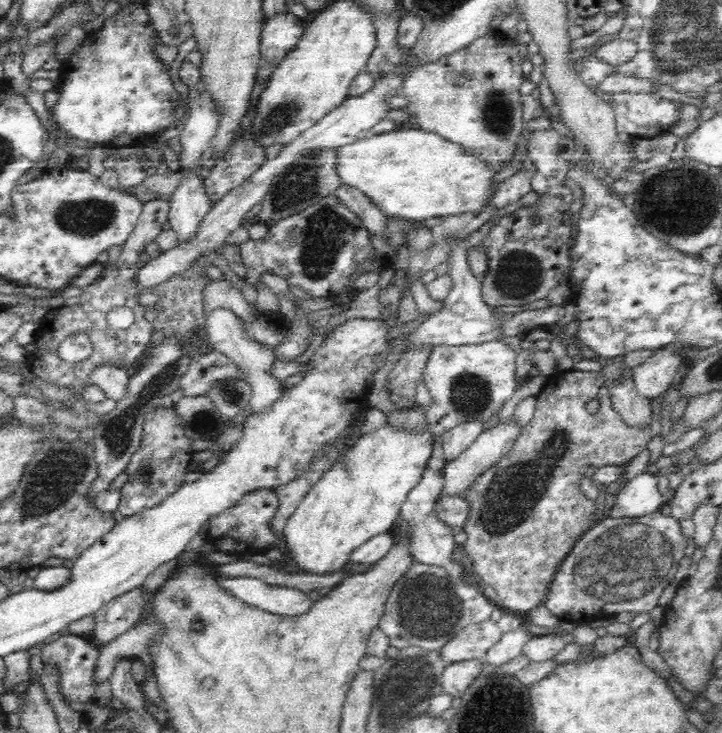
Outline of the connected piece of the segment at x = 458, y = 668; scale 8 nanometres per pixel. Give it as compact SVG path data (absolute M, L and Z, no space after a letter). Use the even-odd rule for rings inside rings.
M460 659L450 661L440 673L439 686L441 692L458 697L464 685L479 667L477 659Z

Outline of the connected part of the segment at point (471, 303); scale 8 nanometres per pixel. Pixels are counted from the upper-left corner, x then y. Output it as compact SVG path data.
M458 241L449 256L447 265L454 278L454 285L442 298L442 308L430 315L418 329L408 338L407 342L417 341L424 337L430 344L446 343L449 345L480 344L492 340L509 340L508 318L509 309L492 306L481 297L479 278L472 272L465 260L466 247Z

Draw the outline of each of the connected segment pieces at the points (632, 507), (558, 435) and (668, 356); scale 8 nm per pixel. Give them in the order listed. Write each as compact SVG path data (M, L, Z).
M636 474L626 482L621 481L620 485L622 490L616 496L610 516L643 516L659 511L666 504L666 497L662 495L656 475Z
M556 371L553 375L547 376L547 381L541 388L541 391L537 395L536 404L532 418L526 422L522 434L518 436L516 444L512 448L501 456L498 460L488 465L488 468L480 474L476 474L466 490L464 490L463 496L468 504L468 518L466 522L462 524L462 530L466 534L466 542L461 545L464 554L466 554L469 567L476 573L476 576L483 582L483 586L490 586L496 594L497 602L502 608L507 611L522 611L528 612L532 608L536 607L544 600L545 592L547 591L547 584L550 582L553 572L556 570L557 564L564 559L564 556L572 549L574 542L579 540L584 532L587 532L589 528L596 525L598 520L592 520L590 516L596 514L596 508L598 504L594 504L592 498L576 498L576 488L581 488L581 481L584 477L584 468L594 464L598 467L602 463L616 463L616 464L628 464L629 461L638 455L642 450L650 444L654 432L652 432L652 424L648 423L630 423L620 417L618 412L614 410L612 406L608 389L605 387L603 374L599 371Z
M657 347L644 362L632 368L638 391L649 399L664 394L676 370L687 362L686 351Z

